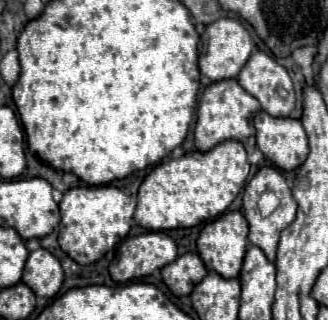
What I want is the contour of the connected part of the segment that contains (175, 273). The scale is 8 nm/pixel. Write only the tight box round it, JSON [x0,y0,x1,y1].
[162,252,206,296]

